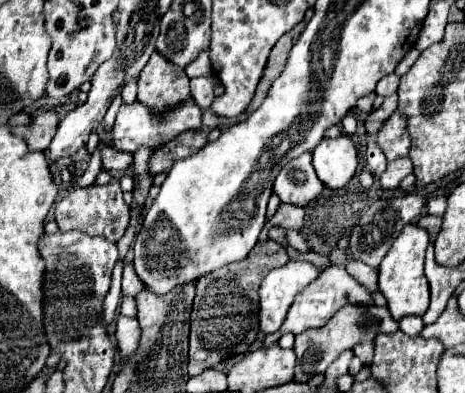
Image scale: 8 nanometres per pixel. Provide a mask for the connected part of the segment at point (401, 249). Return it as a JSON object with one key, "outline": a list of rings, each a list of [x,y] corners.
{"outline":[[[415,223],[405,225],[399,237],[393,241],[389,253],[379,265],[379,291],[385,295],[391,317],[401,321],[407,315],[423,315],[429,307],[429,283],[423,273],[425,249],[429,245],[429,235]]]}

